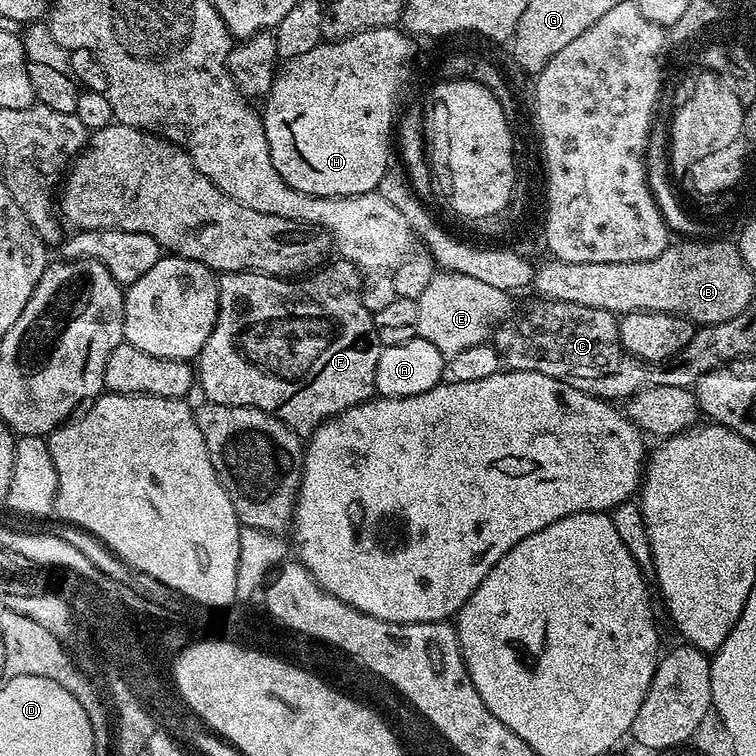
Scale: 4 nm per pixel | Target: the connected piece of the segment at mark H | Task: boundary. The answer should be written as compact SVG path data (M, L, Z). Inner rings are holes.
M399 27L391 28L365 28L362 32L356 32L352 36L345 36L342 40L330 40L321 42L314 46L314 50L309 50L307 54L302 54L298 58L287 61L277 71L272 79L272 85L268 95L263 97L262 119L264 122L264 133L266 142L270 146L270 158L274 162L274 170L282 174L282 178L294 190L302 194L314 194L315 196L353 196L354 194L366 194L375 192L380 187L382 178L388 173L390 161L388 161L388 151L394 148L394 121L397 119L396 99L400 96L400 91L404 88L404 83L408 80L408 75L412 72L412 63L416 60L416 44L409 33Z

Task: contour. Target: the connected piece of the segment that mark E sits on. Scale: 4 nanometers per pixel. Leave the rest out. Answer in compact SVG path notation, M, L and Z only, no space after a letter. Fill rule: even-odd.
M435 271L417 300L417 335L434 344L446 358L459 354L489 339L488 324L496 326L509 317L508 300L509 293L481 282L479 278L470 278L457 272Z

